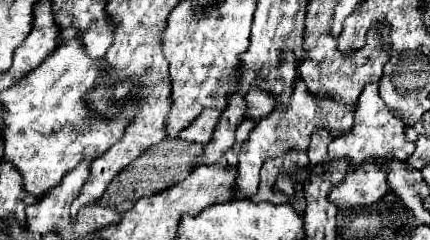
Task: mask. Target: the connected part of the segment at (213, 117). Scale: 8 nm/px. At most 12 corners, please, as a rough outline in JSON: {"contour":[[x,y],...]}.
{"contour":[[203,110],[179,138],[187,142],[209,142],[221,112]]}

